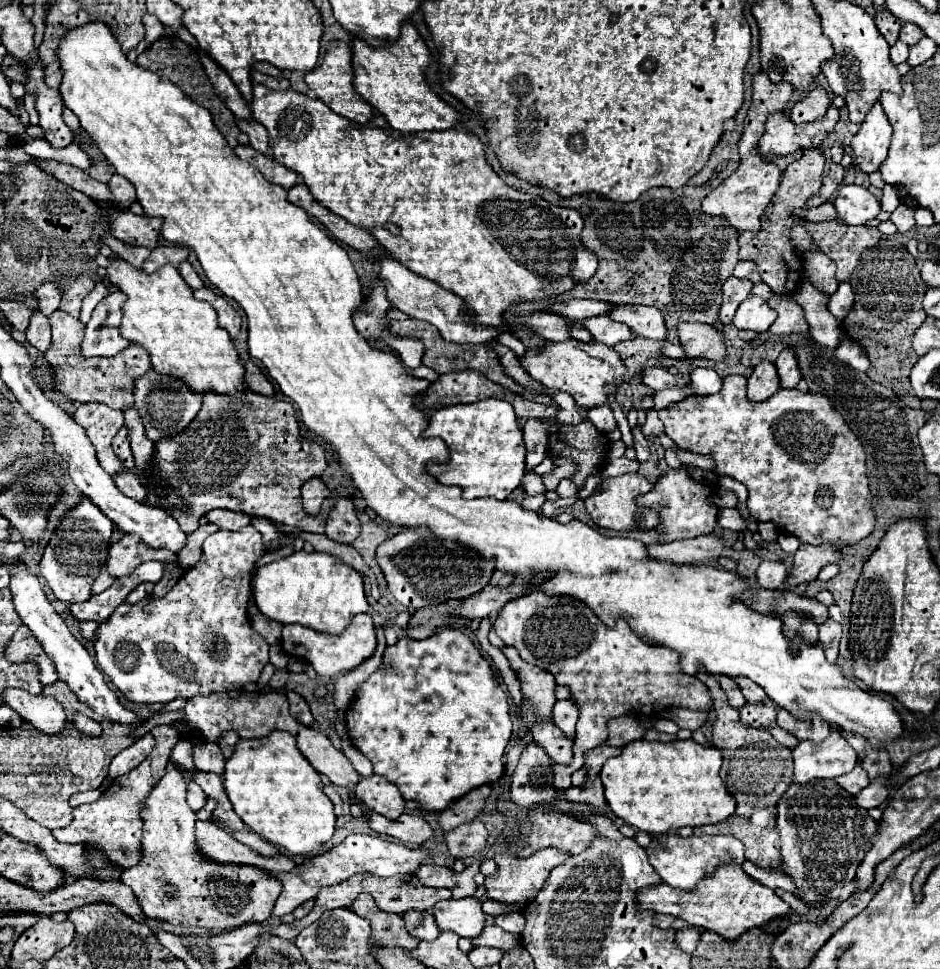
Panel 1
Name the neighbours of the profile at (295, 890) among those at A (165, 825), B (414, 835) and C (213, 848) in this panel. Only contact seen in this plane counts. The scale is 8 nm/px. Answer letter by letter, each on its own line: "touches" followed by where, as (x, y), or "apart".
A: touches (278, 895)
B: touches (410, 845)
C: touches (286, 871)

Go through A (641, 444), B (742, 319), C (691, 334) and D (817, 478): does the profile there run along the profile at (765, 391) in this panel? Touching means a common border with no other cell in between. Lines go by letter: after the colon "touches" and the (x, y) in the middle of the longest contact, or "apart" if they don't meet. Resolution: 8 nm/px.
A: apart
B: apart
C: apart
D: touches (755, 400)

